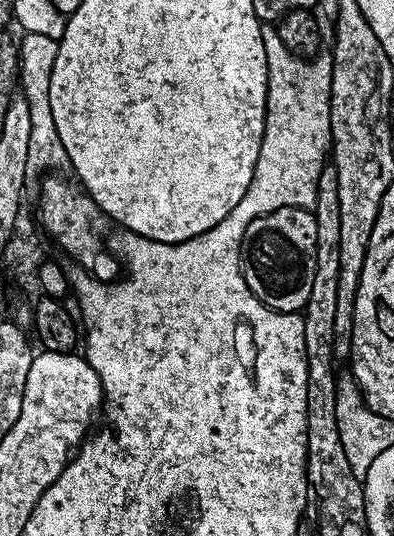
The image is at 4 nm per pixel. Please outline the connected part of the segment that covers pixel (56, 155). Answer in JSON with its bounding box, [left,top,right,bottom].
[18,33,69,176]

